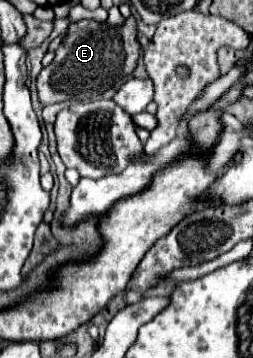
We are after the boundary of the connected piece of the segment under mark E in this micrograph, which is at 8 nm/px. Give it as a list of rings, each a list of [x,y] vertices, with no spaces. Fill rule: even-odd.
[[[133,16],[119,28],[113,28],[109,24],[97,24],[95,20],[71,22],[53,62],[37,76],[39,102],[43,106],[49,106],[63,100],[89,100],[101,96],[115,82],[131,76],[139,60],[139,50],[141,44],[137,42]]]

